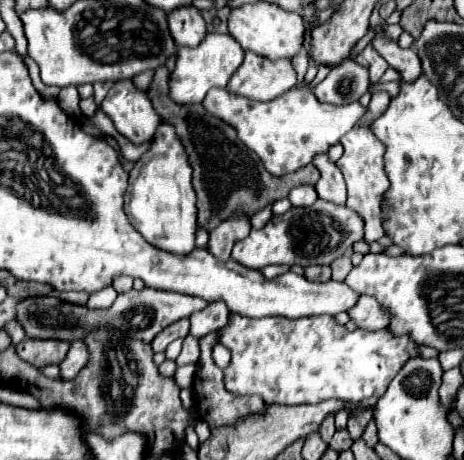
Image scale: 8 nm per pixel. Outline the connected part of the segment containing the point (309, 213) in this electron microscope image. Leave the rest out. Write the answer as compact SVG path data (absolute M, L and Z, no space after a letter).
M315 201L311 207L291 207L283 215L273 215L265 227L253 229L249 237L237 241L231 251L231 259L249 267L263 269L267 265L329 265L343 255L355 241L363 239L363 221L355 211L345 205L329 201Z

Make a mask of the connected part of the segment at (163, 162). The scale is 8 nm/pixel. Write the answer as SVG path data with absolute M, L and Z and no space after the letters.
M161 123L155 133L153 147L143 155L129 173L129 187L125 193L125 213L141 237L157 249L175 255L187 255L196 248L196 193L191 185L191 167L187 153L175 129Z

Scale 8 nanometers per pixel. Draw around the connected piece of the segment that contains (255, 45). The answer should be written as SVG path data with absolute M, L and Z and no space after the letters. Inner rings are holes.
M249 3L235 7L229 15L229 35L239 41L243 49L249 49L261 57L267 57L271 61L277 59L289 59L293 61L301 47L305 37L305 21L297 13L285 11L273 3Z

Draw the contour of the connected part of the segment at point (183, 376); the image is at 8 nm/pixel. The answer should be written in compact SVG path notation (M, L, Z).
M185 365L185 367L177 367L175 371L175 381L179 383L179 387L191 387L195 381L195 369L197 365Z

